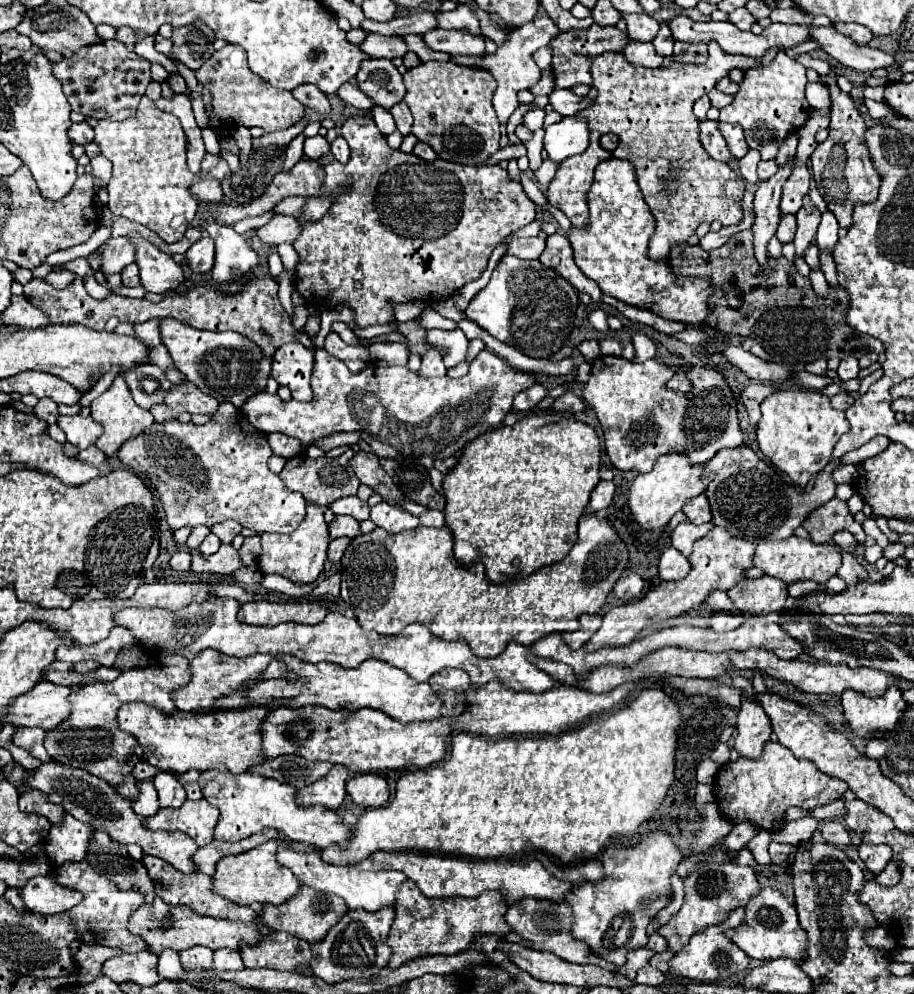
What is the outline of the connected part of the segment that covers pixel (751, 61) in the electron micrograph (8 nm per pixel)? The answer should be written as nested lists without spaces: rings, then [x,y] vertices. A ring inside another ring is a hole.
[[[716,42],[708,44],[710,48],[710,58],[706,64],[702,66],[694,66],[694,64],[680,64],[680,62],[666,62],[660,68],[642,68],[642,66],[630,66],[620,52],[606,52],[600,54],[598,58],[594,58],[592,62],[592,86],[598,90],[596,100],[592,102],[592,106],[576,112],[576,116],[586,118],[588,122],[588,130],[590,130],[590,146],[582,152],[576,154],[572,158],[566,158],[566,162],[562,162],[556,170],[554,180],[548,186],[546,198],[548,202],[562,210],[574,228],[586,228],[588,226],[588,190],[592,184],[592,176],[594,176],[594,168],[608,160],[608,158],[622,158],[628,160],[634,170],[636,170],[636,182],[644,194],[646,204],[650,206],[650,212],[654,216],[654,234],[650,236],[648,242],[648,256],[650,260],[656,262],[666,262],[670,256],[670,250],[674,244],[678,242],[686,242],[696,228],[702,222],[720,222],[724,228],[728,226],[738,226],[744,220],[744,212],[742,212],[742,196],[746,190],[746,182],[744,178],[740,178],[736,174],[736,170],[730,164],[718,162],[714,158],[710,158],[710,154],[704,152],[702,142],[700,142],[700,122],[692,112],[694,102],[708,94],[714,84],[728,76],[730,70],[734,68],[742,68],[748,70],[750,66],[764,66],[770,64],[770,58],[774,58],[778,54],[778,50],[768,50],[762,58],[750,58],[750,56],[740,56],[740,54],[726,54]],[[604,134],[616,134],[620,144],[616,150],[604,150],[600,146],[600,138]]]

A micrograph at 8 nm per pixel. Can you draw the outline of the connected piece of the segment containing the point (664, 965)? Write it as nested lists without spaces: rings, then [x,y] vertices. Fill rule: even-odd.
[[[666,950],[666,952],[662,952],[662,954],[654,954],[654,956],[650,958],[650,966],[654,966],[656,970],[660,970],[660,972],[668,974],[668,972],[670,972],[668,962],[670,962],[670,958],[672,958],[672,956],[674,956],[674,954],[672,954],[670,950]]]

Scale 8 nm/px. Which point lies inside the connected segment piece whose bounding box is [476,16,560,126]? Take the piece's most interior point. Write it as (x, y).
(512, 66)

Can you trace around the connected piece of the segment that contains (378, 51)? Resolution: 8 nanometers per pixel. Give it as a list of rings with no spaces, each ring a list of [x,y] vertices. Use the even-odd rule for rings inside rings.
[[[368,34],[366,40],[360,44],[360,50],[372,58],[394,58],[394,56],[402,58],[408,52],[400,36],[380,36],[380,34]]]

